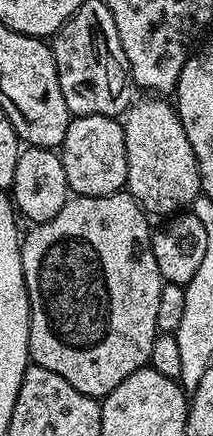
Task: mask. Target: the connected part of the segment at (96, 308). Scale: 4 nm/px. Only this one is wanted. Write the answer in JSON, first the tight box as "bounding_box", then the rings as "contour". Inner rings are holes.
{"bounding_box":[21,191,163,399],"contour":[[[127,191],[112,193],[106,197],[79,197],[70,196],[57,214],[51,219],[34,224],[29,234],[24,234],[21,242],[21,262],[23,263],[23,275],[25,286],[29,292],[29,356],[32,364],[39,367],[47,367],[47,371],[55,371],[55,375],[63,375],[75,391],[79,391],[88,397],[104,399],[127,375],[131,375],[136,369],[146,368],[151,355],[151,343],[157,337],[159,326],[157,316],[161,313],[161,287],[163,280],[160,275],[159,265],[152,251],[150,218],[144,209],[137,204],[134,197]]]}

